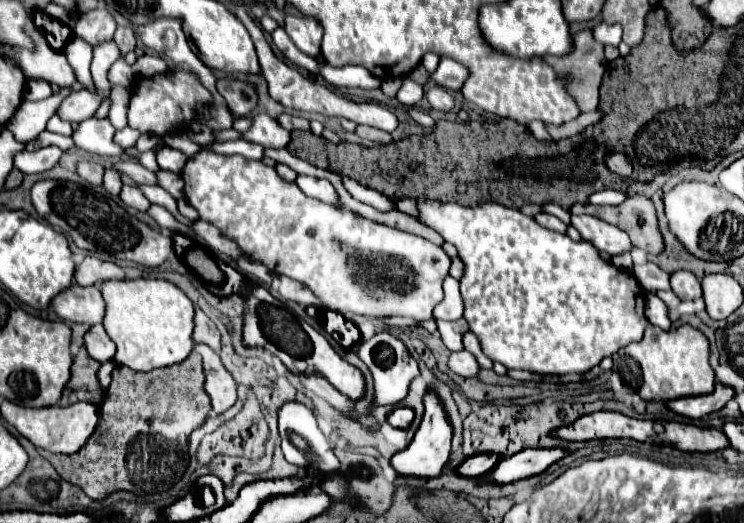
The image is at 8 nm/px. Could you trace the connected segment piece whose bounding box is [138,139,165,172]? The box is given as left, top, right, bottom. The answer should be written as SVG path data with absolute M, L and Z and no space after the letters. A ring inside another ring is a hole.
M160 139L158 144L159 146L155 146L151 150L141 153L140 156L138 157L138 161L147 169L156 172L160 171L159 166L156 162L156 151L162 147L162 145L165 145L165 142Z

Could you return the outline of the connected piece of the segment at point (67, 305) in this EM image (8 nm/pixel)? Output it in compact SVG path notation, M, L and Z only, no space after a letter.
M70 285L70 289L64 289L54 297L52 309L62 321L70 323L96 325L104 319L104 299L98 287Z

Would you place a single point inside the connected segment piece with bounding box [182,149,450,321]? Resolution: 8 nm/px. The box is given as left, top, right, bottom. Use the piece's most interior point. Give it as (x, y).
(344, 259)

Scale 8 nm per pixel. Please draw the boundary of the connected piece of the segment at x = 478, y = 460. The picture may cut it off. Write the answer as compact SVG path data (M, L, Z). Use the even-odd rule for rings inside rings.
M472 455L472 457L464 459L454 471L458 475L466 475L466 477L482 477L488 471L492 471L498 461L500 461L498 455Z

